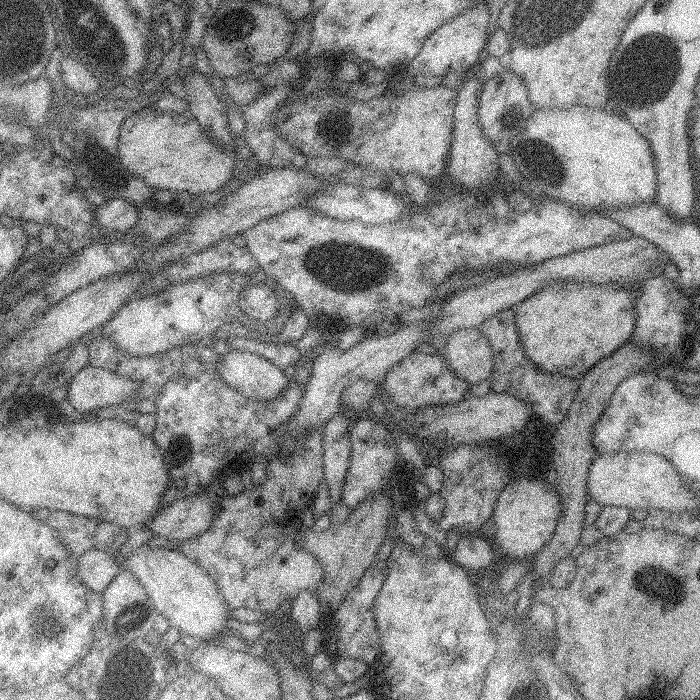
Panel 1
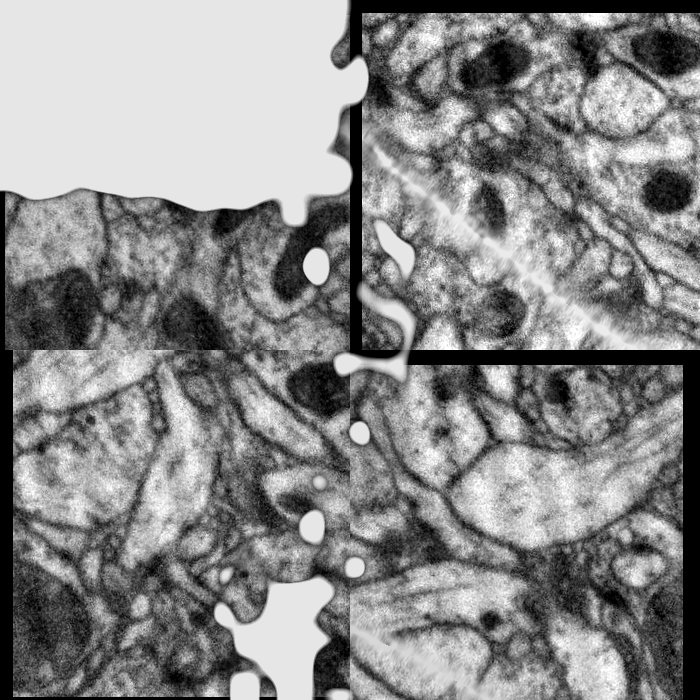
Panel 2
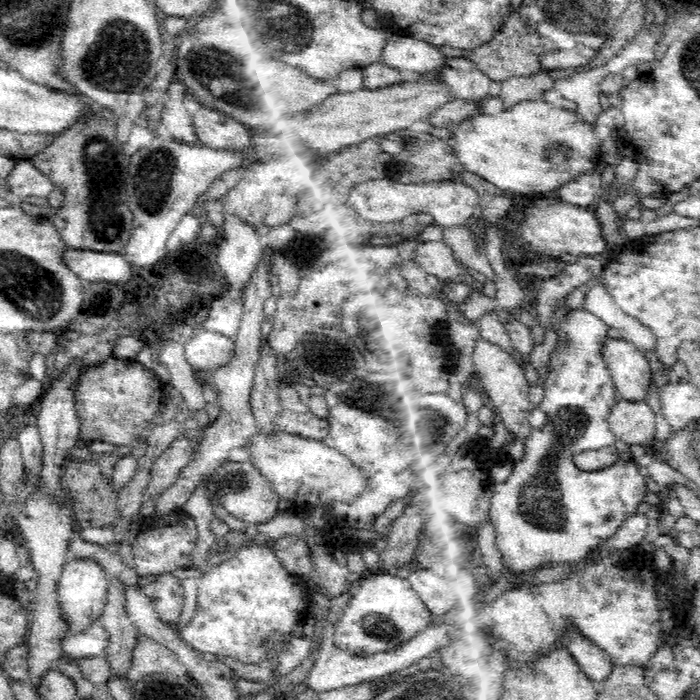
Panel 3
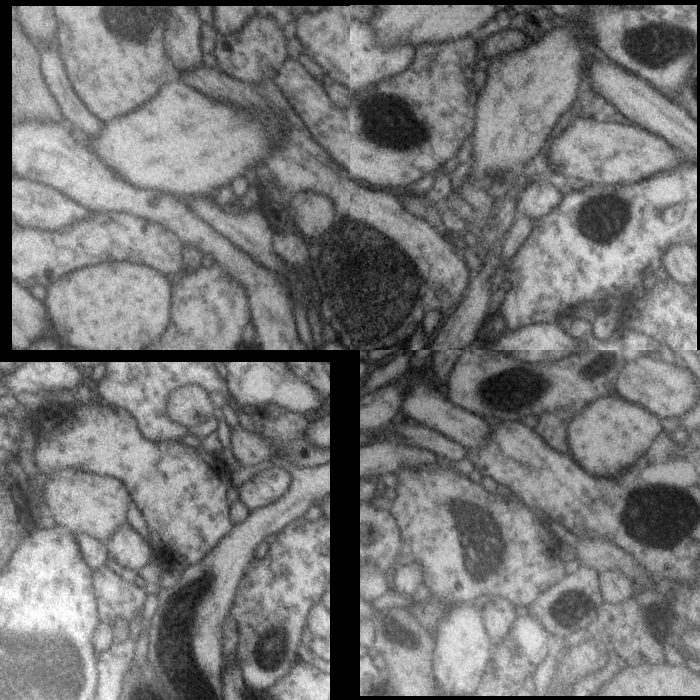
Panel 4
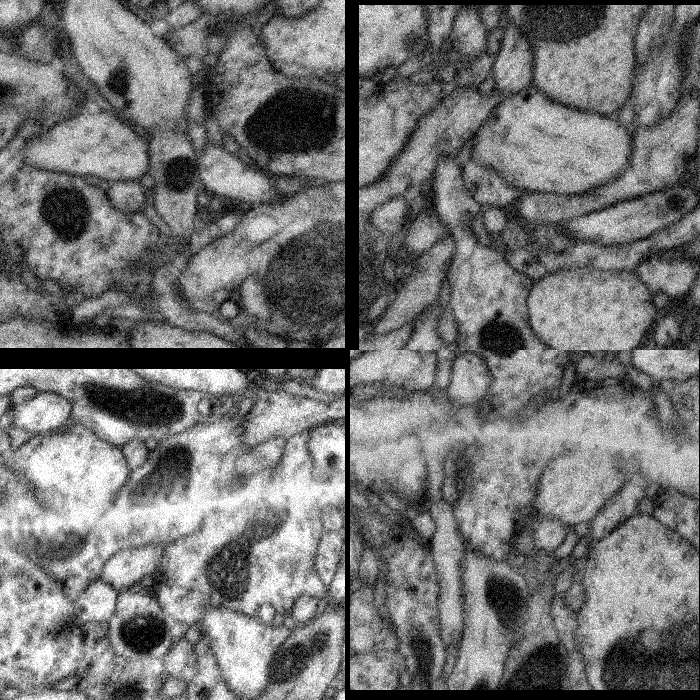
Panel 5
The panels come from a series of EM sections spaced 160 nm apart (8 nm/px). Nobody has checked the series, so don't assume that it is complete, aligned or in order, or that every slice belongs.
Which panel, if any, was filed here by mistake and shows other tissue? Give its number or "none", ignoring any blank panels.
3

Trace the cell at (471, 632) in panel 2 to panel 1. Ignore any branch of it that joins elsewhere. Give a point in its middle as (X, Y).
(567, 327)

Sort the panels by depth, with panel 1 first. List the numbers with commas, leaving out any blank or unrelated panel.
1, 5, 4, 2

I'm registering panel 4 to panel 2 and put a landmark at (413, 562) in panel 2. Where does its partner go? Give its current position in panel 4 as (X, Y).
(84, 199)

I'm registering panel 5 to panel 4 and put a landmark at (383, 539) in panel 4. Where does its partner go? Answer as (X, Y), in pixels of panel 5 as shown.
(331, 562)

